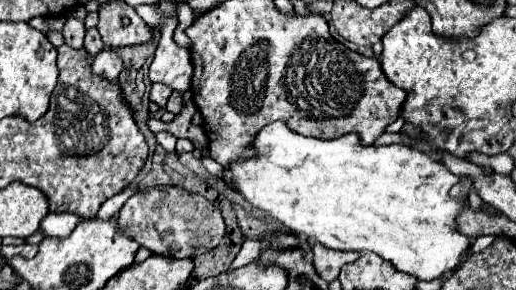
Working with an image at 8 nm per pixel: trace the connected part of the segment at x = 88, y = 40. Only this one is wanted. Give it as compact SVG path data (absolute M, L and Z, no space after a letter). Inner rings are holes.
M89 29L87 31L87 35L85 35L85 51L89 53L89 55L97 55L99 51L103 51L105 49L105 45L103 45L103 41L101 41L101 35L95 31L95 29Z

